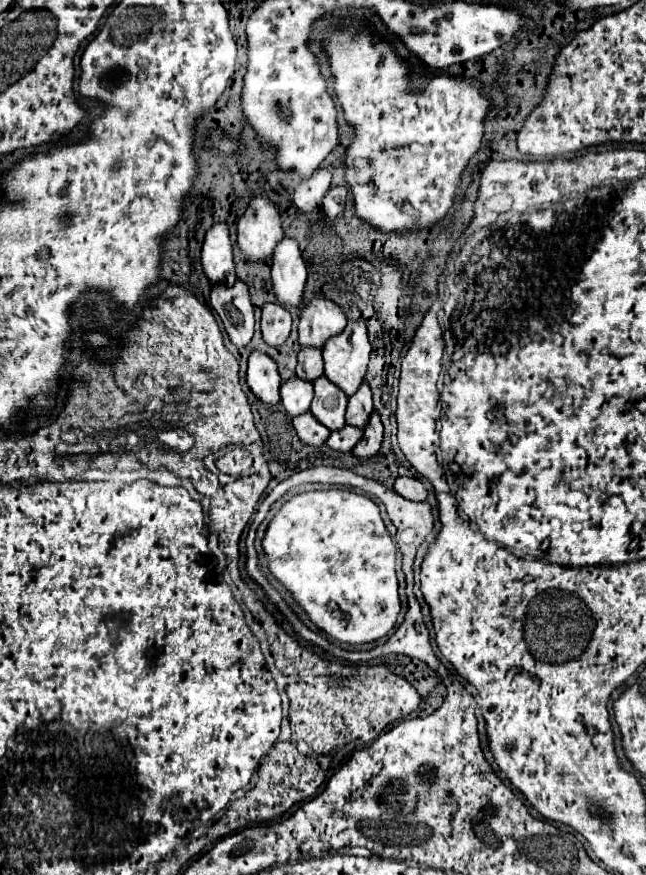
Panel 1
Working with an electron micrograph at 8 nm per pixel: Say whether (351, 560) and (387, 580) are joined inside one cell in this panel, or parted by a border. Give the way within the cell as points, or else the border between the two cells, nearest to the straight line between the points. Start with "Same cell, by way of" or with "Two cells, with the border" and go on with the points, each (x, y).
Same cell, by way of (362, 578), (387, 588)

